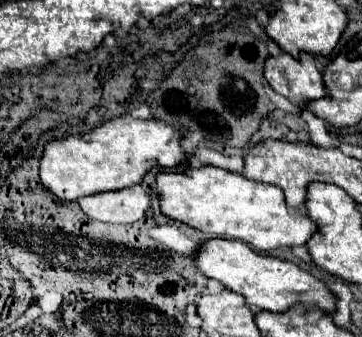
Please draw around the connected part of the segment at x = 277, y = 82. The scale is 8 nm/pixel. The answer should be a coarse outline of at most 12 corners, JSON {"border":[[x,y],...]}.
{"border":[[307,52],[265,60],[265,80],[295,106],[325,96]]}

